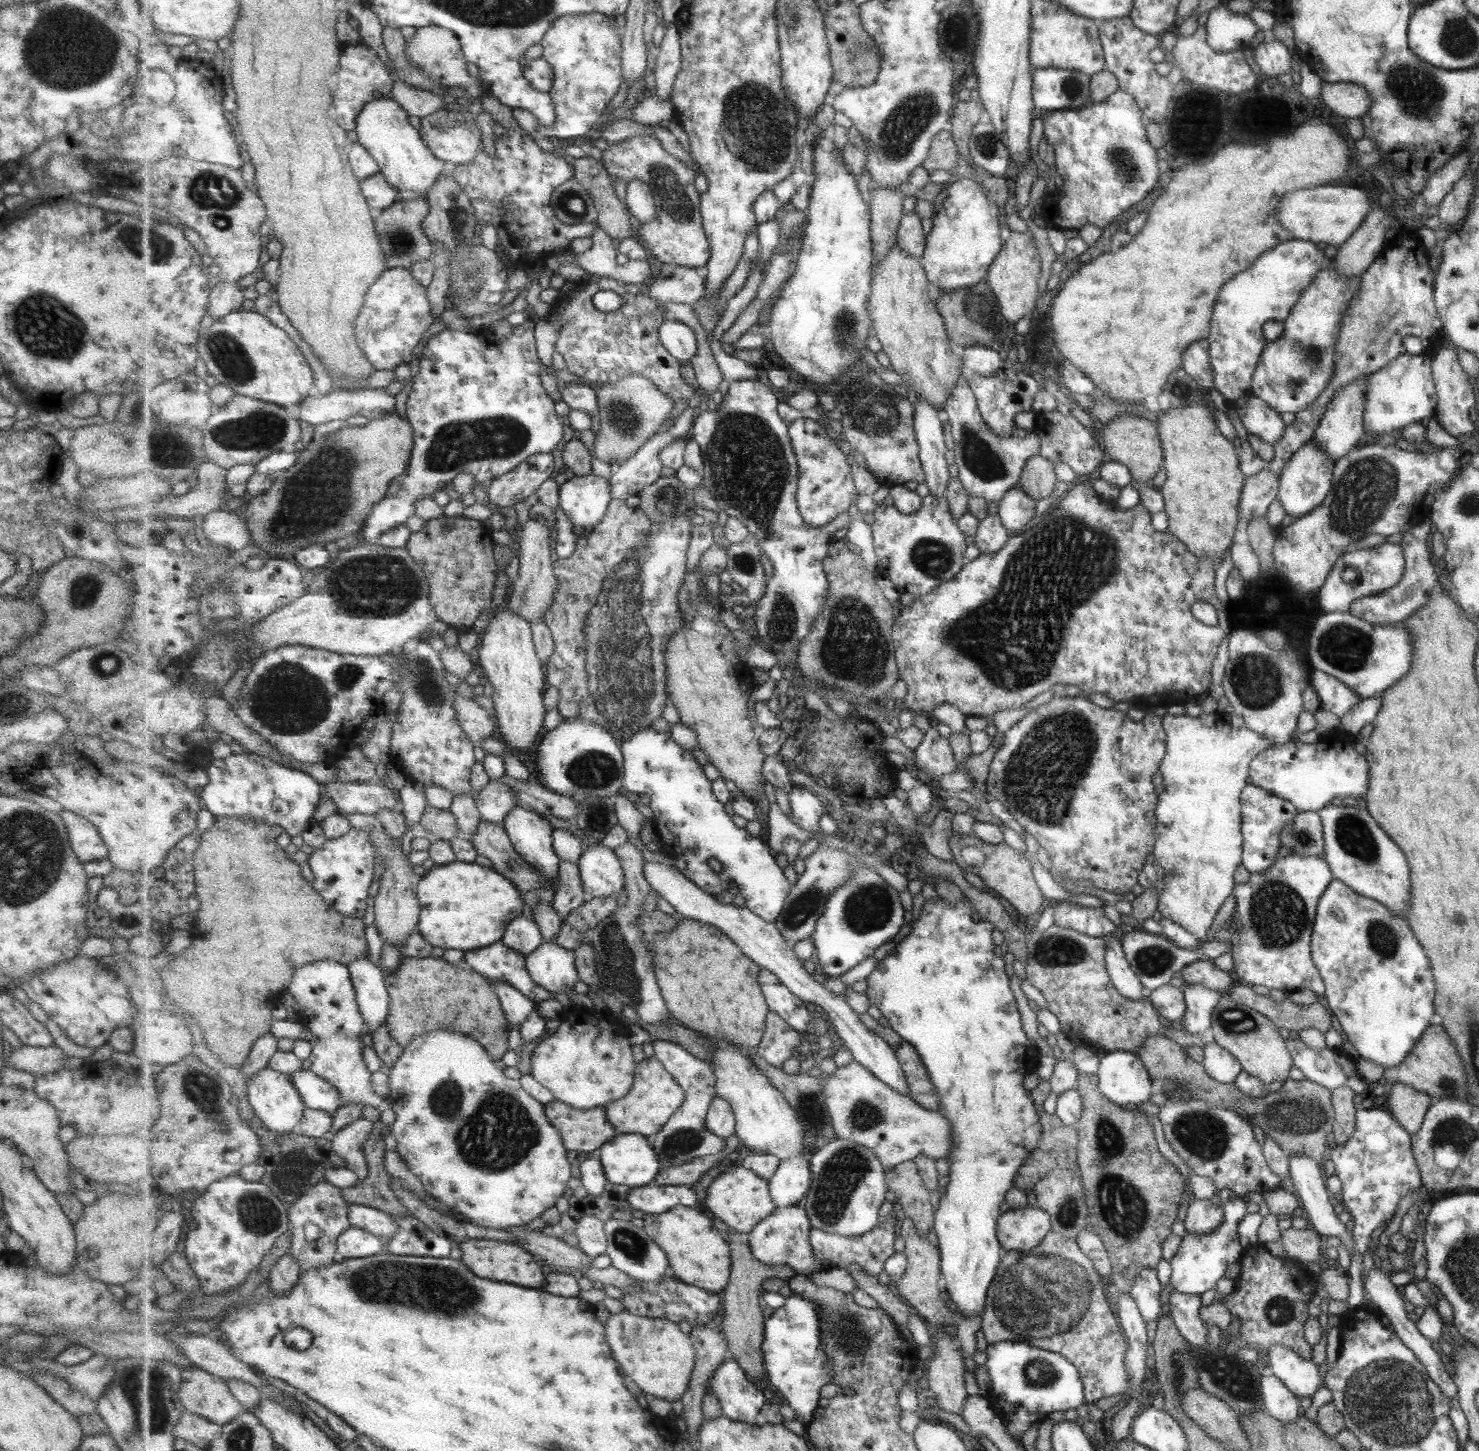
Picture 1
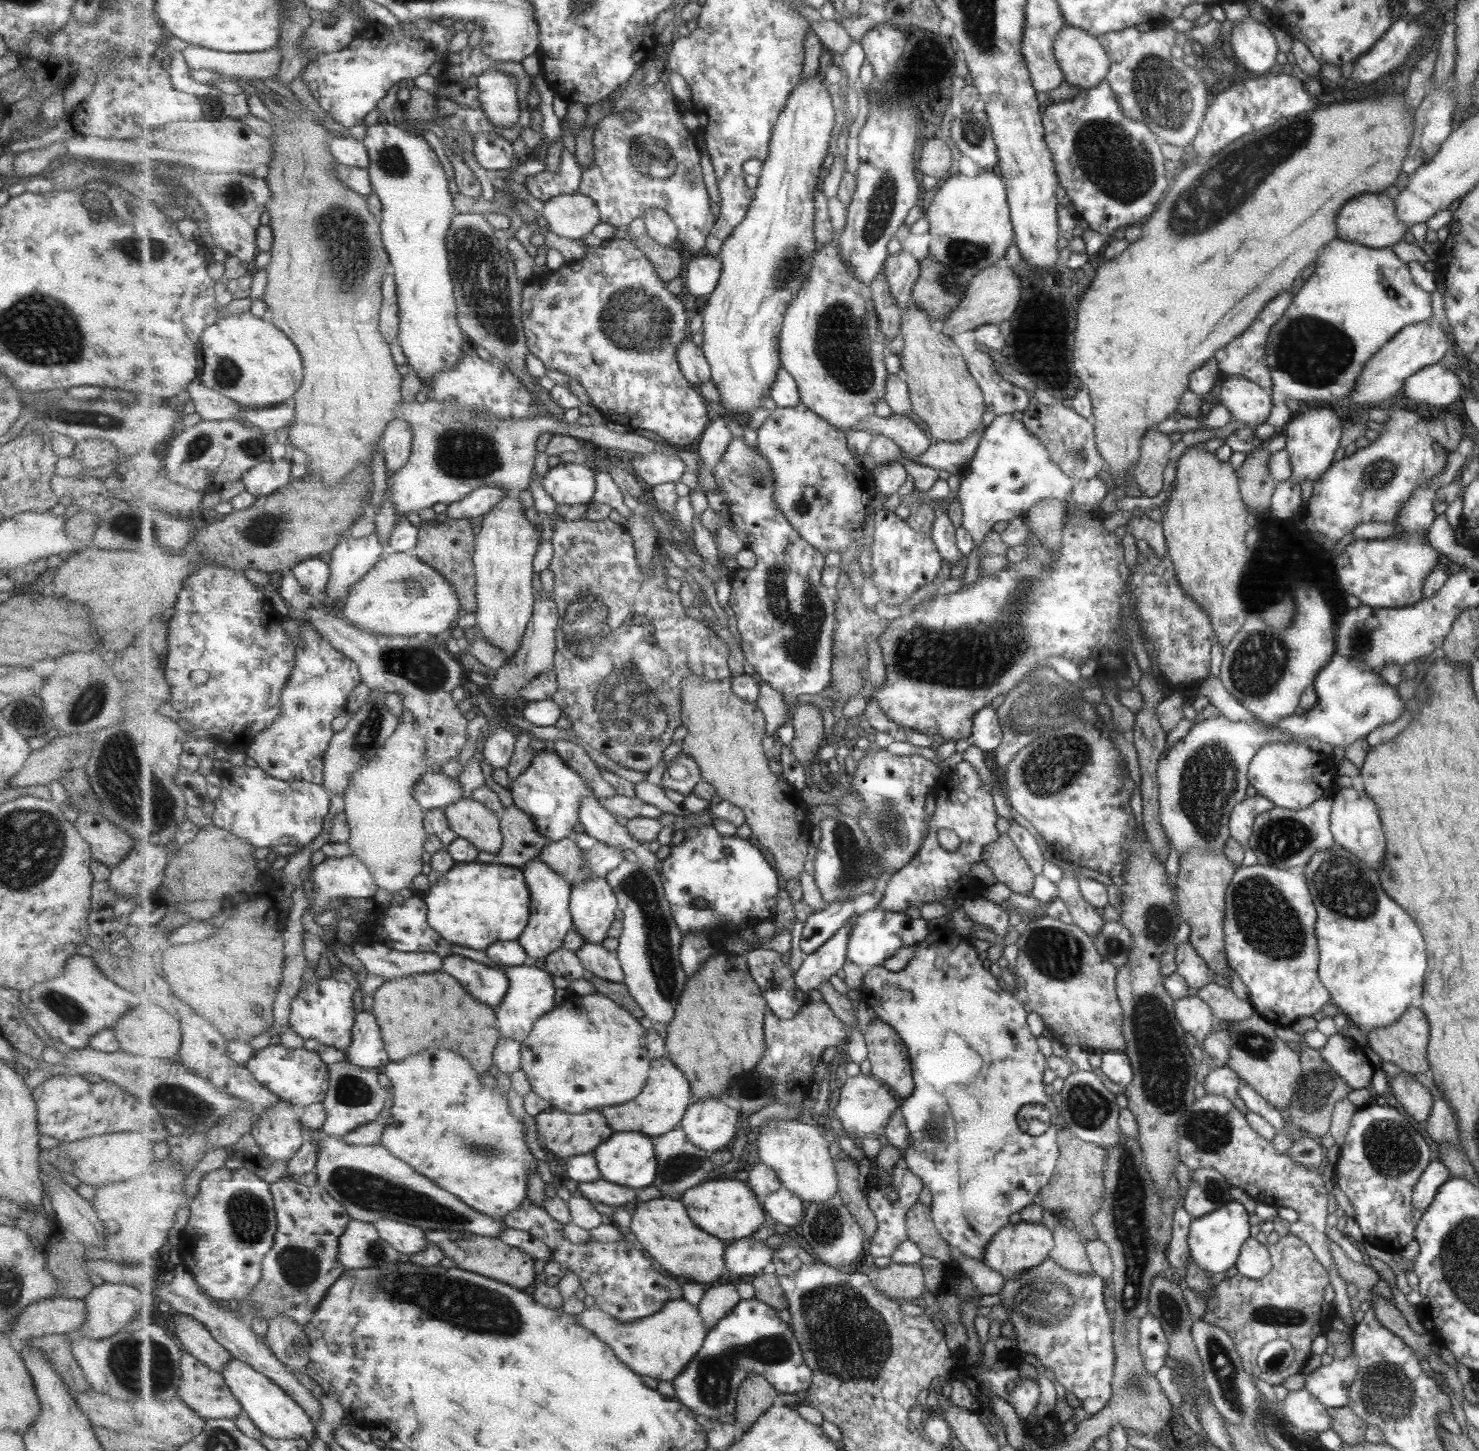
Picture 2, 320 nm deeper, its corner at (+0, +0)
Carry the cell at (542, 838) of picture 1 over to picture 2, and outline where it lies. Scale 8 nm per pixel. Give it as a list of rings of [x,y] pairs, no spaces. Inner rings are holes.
[[[539,858],[531,860],[522,870],[532,895],[532,917],[518,941],[528,951],[530,960],[528,964],[532,964],[534,960],[546,961],[546,958],[554,950],[559,950],[564,946],[564,940],[569,932],[574,929],[572,915],[573,886],[557,871],[553,871],[553,868],[549,867],[545,860]]]

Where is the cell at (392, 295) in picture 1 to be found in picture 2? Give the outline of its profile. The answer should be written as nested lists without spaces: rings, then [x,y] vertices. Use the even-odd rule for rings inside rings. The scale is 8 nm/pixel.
[[[392,272],[384,277],[383,290],[384,305],[380,314],[380,331],[389,343],[398,340],[400,334],[399,286]]]

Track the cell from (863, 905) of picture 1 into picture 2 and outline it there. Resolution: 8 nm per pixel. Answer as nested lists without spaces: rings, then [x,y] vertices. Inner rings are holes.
[[[869,910],[855,916],[856,923],[848,946],[848,960],[858,966],[881,967],[903,947],[918,945],[931,936],[933,923],[922,917],[913,919],[904,913]]]

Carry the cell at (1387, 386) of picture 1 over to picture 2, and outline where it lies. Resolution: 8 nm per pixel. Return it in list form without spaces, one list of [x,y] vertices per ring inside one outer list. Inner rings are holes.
[[[1440,363],[1425,366],[1403,382],[1401,394],[1413,404],[1446,408],[1461,392],[1458,377]]]

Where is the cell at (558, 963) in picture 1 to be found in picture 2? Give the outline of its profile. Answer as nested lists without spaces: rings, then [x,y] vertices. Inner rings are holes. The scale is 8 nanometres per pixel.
[[[532,964],[506,968],[510,987],[504,1001],[495,1008],[502,1038],[523,1042],[533,1030],[535,1022],[556,1008],[555,984],[547,970],[539,970]]]

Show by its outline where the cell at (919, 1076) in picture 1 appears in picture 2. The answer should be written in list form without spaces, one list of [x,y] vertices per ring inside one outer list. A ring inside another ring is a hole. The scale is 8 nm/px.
[[[878,1015],[867,1025],[864,1035],[868,1046],[868,1060],[872,1068],[871,1075],[886,1083],[901,1098],[909,1098],[916,1089],[916,1082],[914,1081],[910,1050],[904,1039],[888,1022],[882,1021]]]

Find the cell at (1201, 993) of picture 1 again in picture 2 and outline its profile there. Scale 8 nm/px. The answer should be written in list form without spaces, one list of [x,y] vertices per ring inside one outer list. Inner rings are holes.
[[[1178,942],[1173,950],[1177,969],[1175,973],[1186,982],[1189,988],[1201,988],[1212,981],[1211,973],[1203,959],[1195,952],[1191,943]]]

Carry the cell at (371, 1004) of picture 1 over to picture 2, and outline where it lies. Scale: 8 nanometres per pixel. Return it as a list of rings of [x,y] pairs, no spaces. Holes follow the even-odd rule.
[[[373,1008],[356,1015],[352,1044],[346,1052],[346,1060],[361,1068],[379,1068],[390,1063],[385,1050],[380,1023]]]

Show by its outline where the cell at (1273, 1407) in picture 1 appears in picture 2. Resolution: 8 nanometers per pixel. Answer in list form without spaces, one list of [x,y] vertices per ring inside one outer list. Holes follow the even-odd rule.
[[[1304,1389],[1289,1391],[1281,1408],[1285,1418],[1299,1430],[1320,1433],[1331,1426],[1327,1407]]]

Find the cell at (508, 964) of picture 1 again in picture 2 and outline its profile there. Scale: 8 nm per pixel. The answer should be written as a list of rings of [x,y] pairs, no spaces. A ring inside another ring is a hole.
[[[455,954],[444,957],[444,960],[443,972],[453,974],[473,998],[494,1008],[504,1001],[510,987],[506,968]]]

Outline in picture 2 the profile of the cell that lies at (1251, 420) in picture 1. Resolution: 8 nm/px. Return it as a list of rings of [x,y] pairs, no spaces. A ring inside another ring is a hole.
[[[1222,376],[1219,398],[1232,419],[1244,426],[1266,423],[1272,411],[1270,390],[1249,382],[1243,376]]]

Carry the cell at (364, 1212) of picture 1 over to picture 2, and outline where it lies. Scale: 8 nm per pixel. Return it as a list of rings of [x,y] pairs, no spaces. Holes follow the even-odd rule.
[[[385,1219],[373,1222],[380,1231],[380,1235],[393,1245],[399,1252],[407,1255],[417,1254],[427,1250],[430,1240],[426,1232],[418,1226],[411,1226],[403,1222]]]

